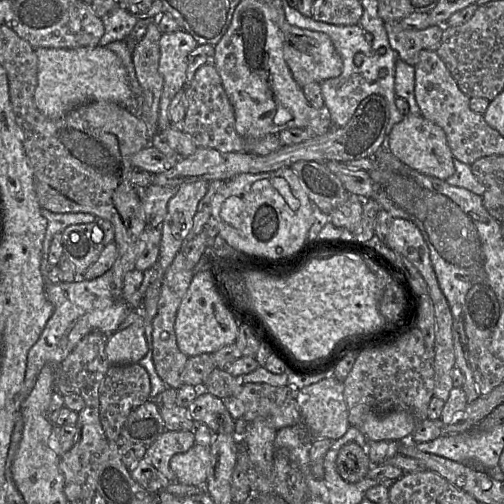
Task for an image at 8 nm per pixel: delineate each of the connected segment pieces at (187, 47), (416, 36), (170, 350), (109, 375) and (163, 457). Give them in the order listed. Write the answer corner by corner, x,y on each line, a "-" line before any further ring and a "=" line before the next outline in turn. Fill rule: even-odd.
183,30
162,33
160,37
159,73
163,78
163,91
158,115
159,132
172,124
169,116
170,103
175,94
186,86
188,55
197,46
197,41
=
399,21
384,23
389,44
398,57
407,64
415,66
422,50
437,51
440,47
443,25
433,25
421,30
408,30
=
179,251
165,273
158,301
157,314
152,320
153,363
158,375
168,388
175,390
178,390
183,385
181,373
189,357
182,353
177,346
174,325
180,303
192,281
193,268
189,267
189,262
186,260
185,255
=
138,363
110,365
99,389
99,419
108,442
120,442
120,431
132,411
150,400
151,382
=
165,430
147,447
144,459
151,463
169,483
177,482
170,468
170,460
176,454
185,453
195,445
194,431

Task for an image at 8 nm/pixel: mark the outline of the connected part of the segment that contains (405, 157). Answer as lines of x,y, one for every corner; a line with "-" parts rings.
408,114
387,137
387,150
402,163
424,175
446,181
455,172
453,154
443,129
422,115

